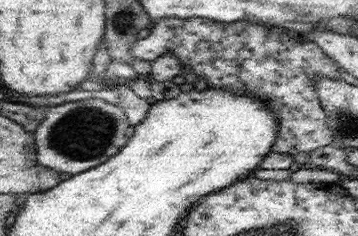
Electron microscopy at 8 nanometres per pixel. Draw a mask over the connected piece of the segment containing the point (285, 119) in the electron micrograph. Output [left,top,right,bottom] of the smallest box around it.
[130,19,340,156]

